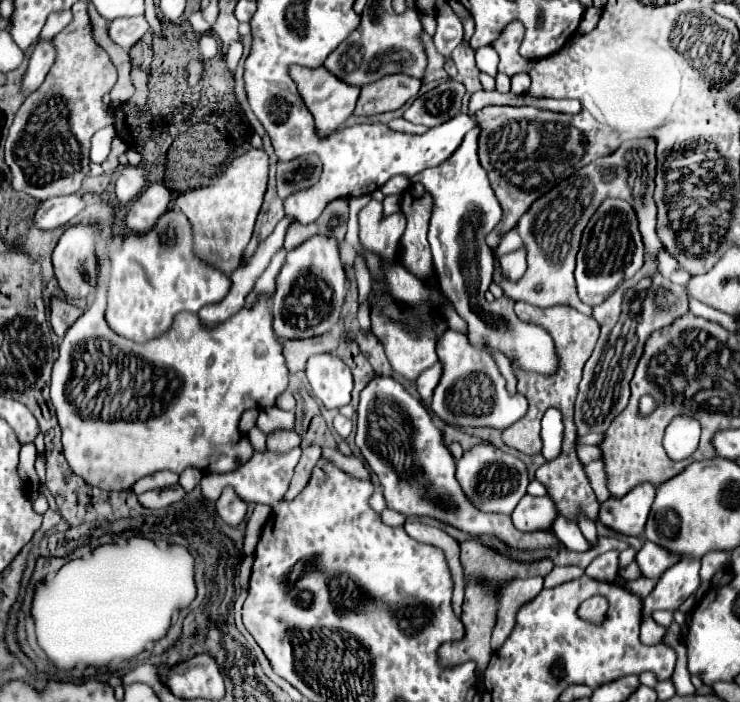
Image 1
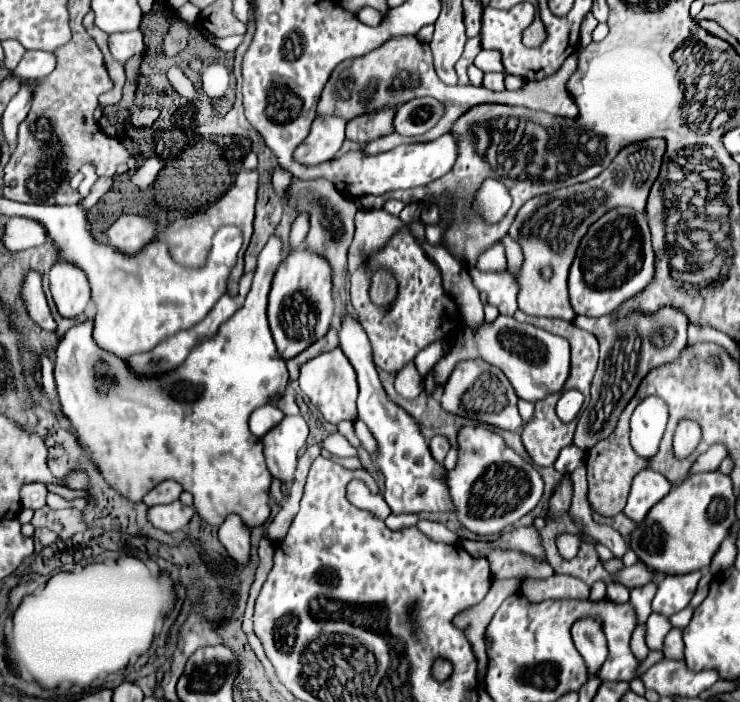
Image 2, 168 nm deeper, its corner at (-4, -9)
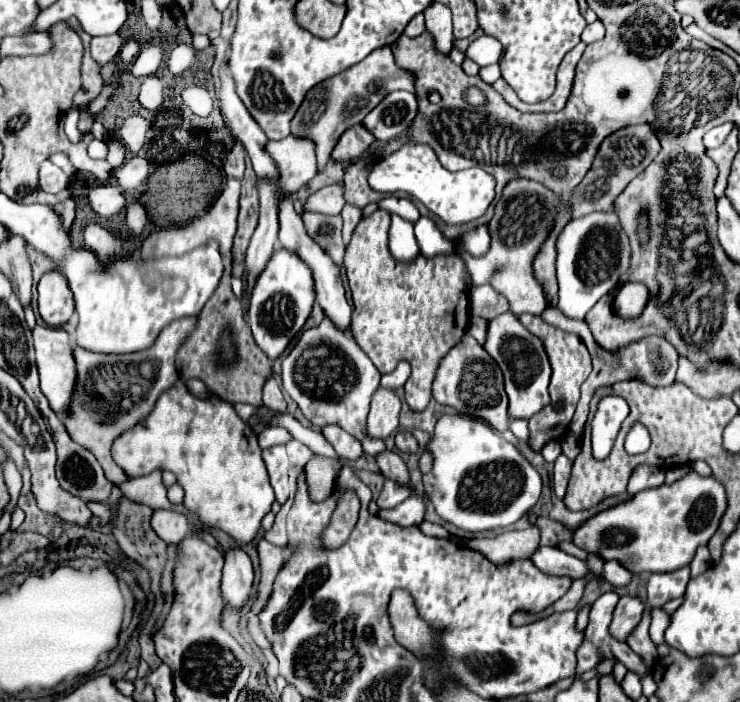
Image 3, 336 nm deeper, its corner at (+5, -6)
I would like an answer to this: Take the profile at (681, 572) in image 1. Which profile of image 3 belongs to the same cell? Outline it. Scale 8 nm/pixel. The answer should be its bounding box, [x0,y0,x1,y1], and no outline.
[648,567,690,607]

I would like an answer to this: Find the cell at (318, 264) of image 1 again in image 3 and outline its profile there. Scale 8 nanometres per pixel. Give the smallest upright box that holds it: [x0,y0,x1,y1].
[248,249,316,361]

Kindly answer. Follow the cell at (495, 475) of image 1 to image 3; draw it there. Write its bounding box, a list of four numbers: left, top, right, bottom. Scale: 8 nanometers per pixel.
[424,415,540,533]

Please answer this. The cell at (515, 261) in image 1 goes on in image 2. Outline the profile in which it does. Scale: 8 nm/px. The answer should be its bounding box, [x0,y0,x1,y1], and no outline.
[469,268,517,316]

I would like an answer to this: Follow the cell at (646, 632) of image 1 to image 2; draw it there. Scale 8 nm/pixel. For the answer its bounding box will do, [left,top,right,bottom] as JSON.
[631,626,649,662]

